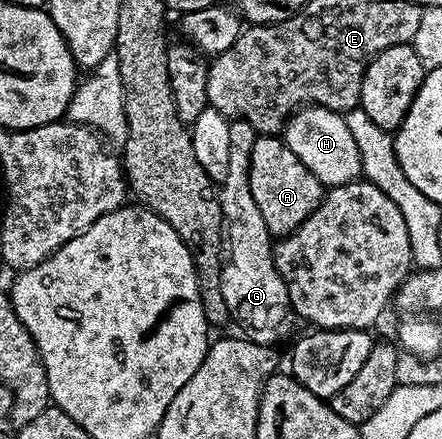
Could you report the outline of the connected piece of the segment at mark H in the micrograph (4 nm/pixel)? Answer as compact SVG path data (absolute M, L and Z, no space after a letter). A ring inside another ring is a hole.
M307 106L296 112L288 120L282 138L290 153L318 177L325 188L345 187L347 183L361 178L361 163L354 136L350 133L345 116L339 111L328 111L325 107Z

